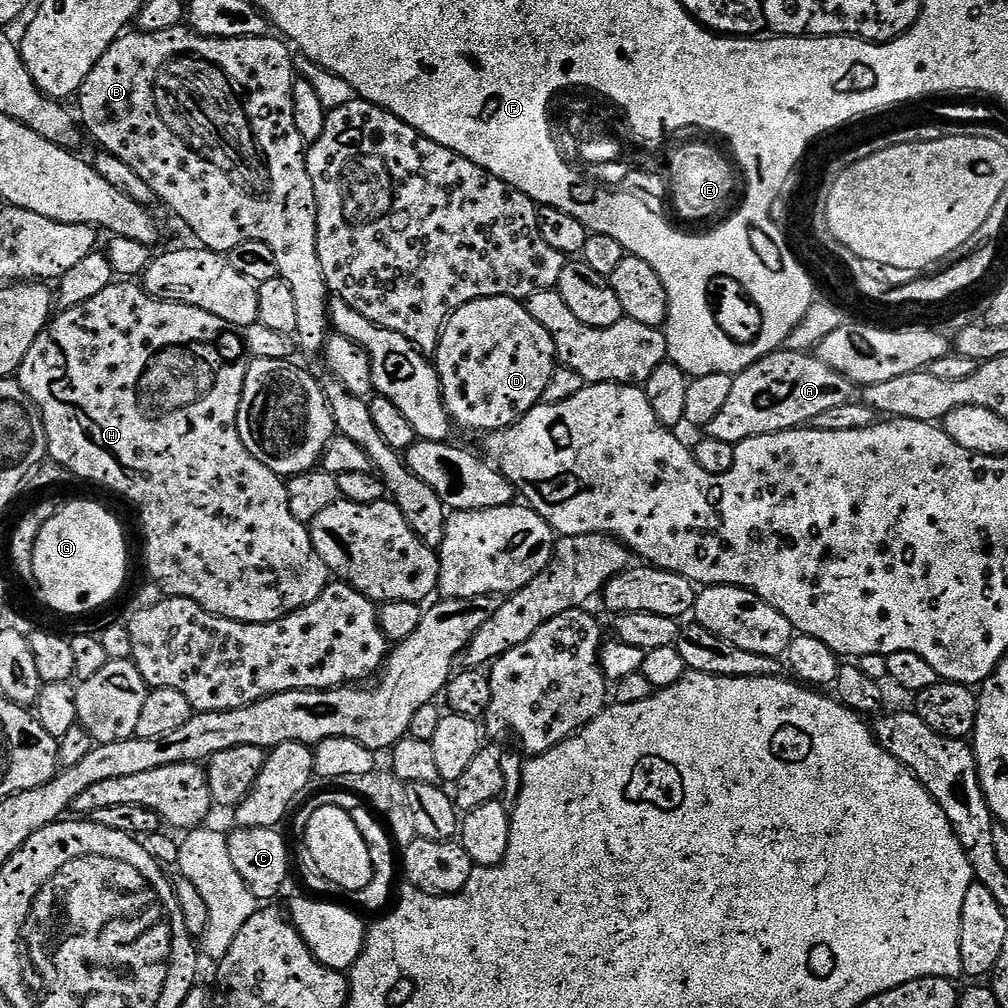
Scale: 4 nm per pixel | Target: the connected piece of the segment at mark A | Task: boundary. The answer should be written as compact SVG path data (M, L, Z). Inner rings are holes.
M777 350L754 362L754 366L746 371L736 373L730 399L715 416L714 422L708 424L706 432L721 442L738 445L746 438L803 428L833 406L849 404L854 399L852 391L852 381L826 366L819 355Z

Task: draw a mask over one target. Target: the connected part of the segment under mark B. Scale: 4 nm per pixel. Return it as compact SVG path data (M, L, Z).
M187 26L162 30L161 32L129 31L102 54L98 66L90 70L86 82L80 88L79 119L92 136L101 144L107 155L118 158L150 186L157 201L165 204L172 212L177 212L188 223L188 228L197 236L199 243L212 252L227 254L234 246L242 246L242 242L266 242L278 254L280 259L280 279L292 287L294 298L298 302L298 326L294 333L299 347L308 352L323 353L330 335L330 293L328 283L322 274L322 262L318 262L316 253L316 199L314 198L314 182L310 182L306 145L302 134L298 134L298 126L294 126L294 85L293 49L283 39L275 35L247 36L246 38L206 38L193 32Z

